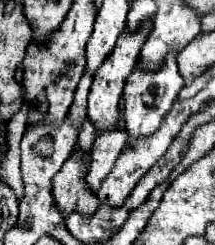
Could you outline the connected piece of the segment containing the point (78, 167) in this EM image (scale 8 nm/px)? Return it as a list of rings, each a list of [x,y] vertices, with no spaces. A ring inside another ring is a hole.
[[[78,150],[64,162],[62,170],[52,178],[54,206],[58,206],[64,218],[68,218],[72,212],[92,216],[98,208],[98,198],[90,192],[84,182],[88,166],[84,166],[82,158],[84,154]]]

